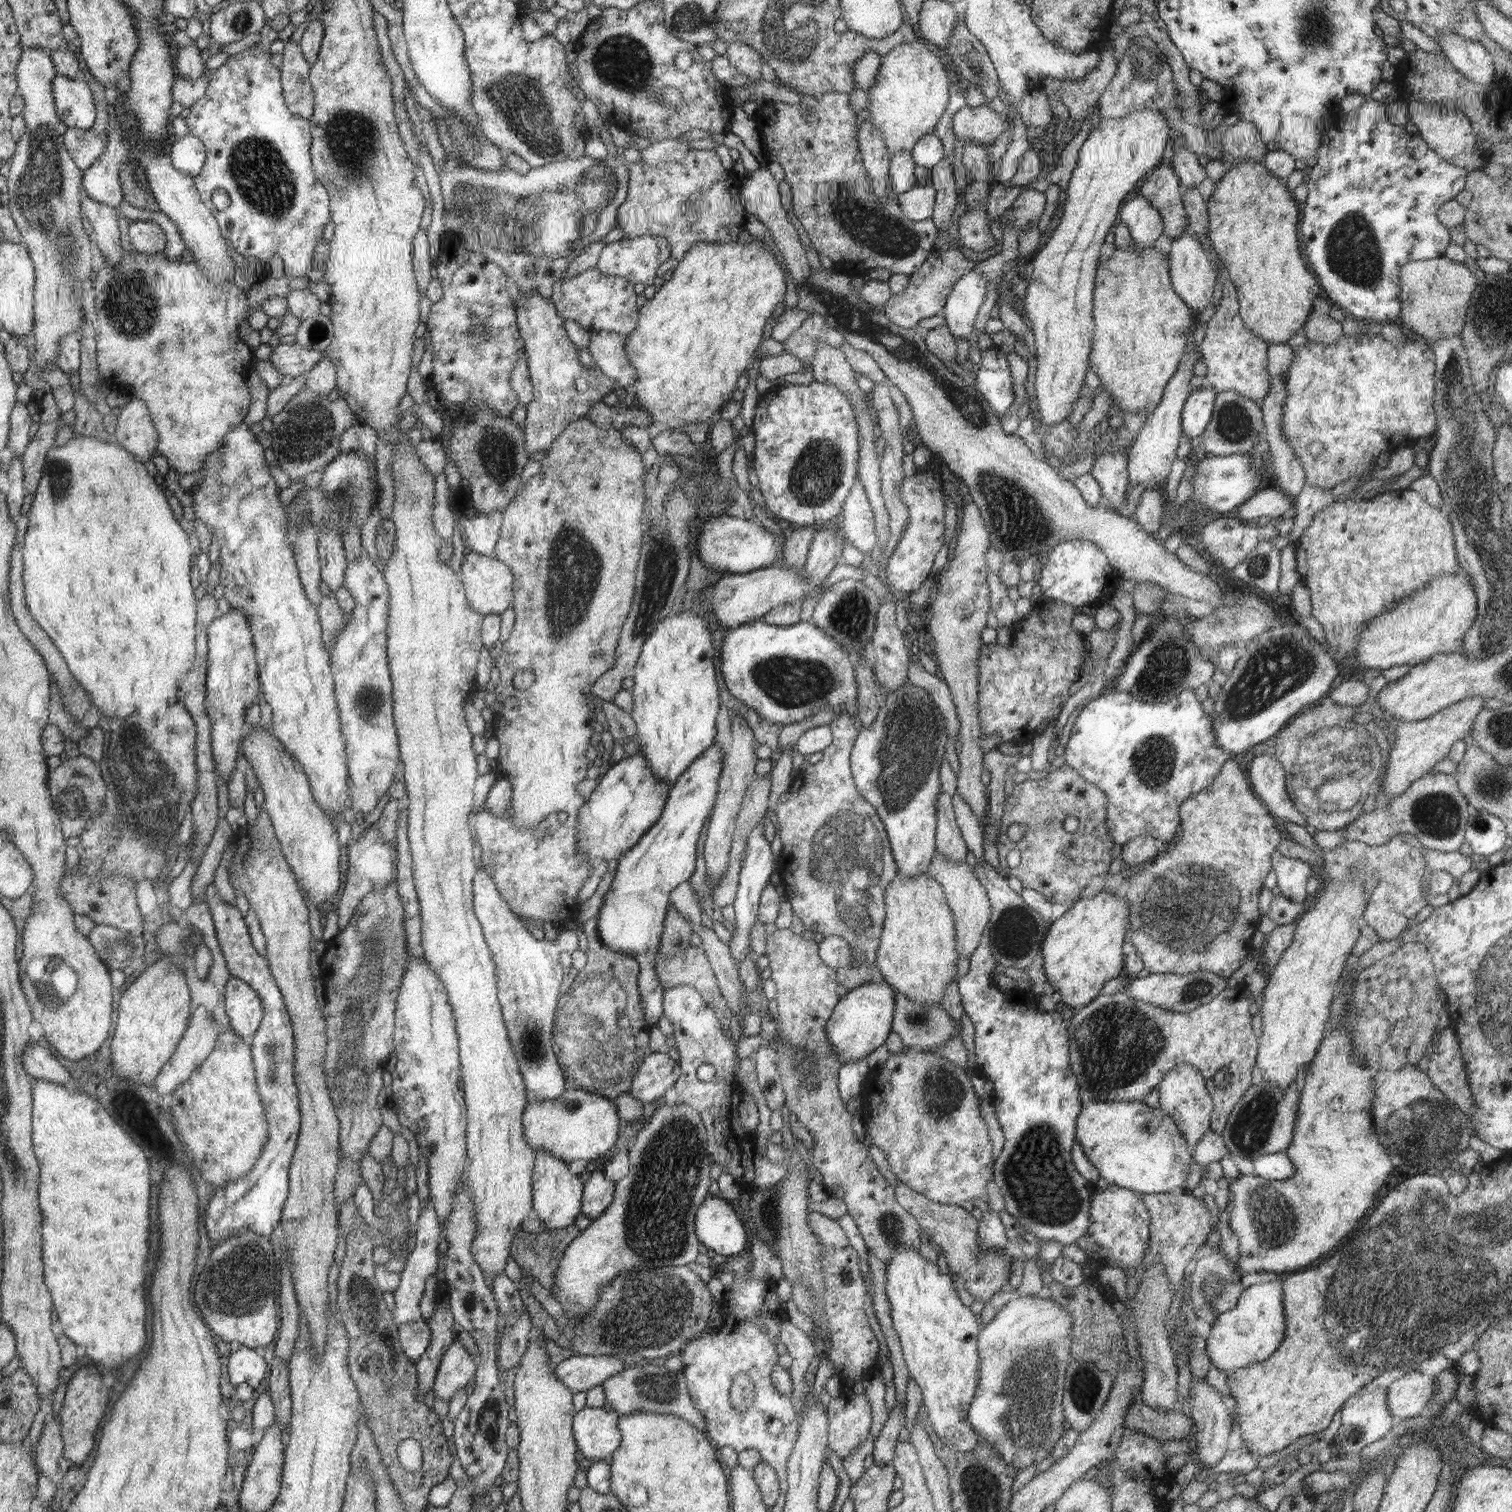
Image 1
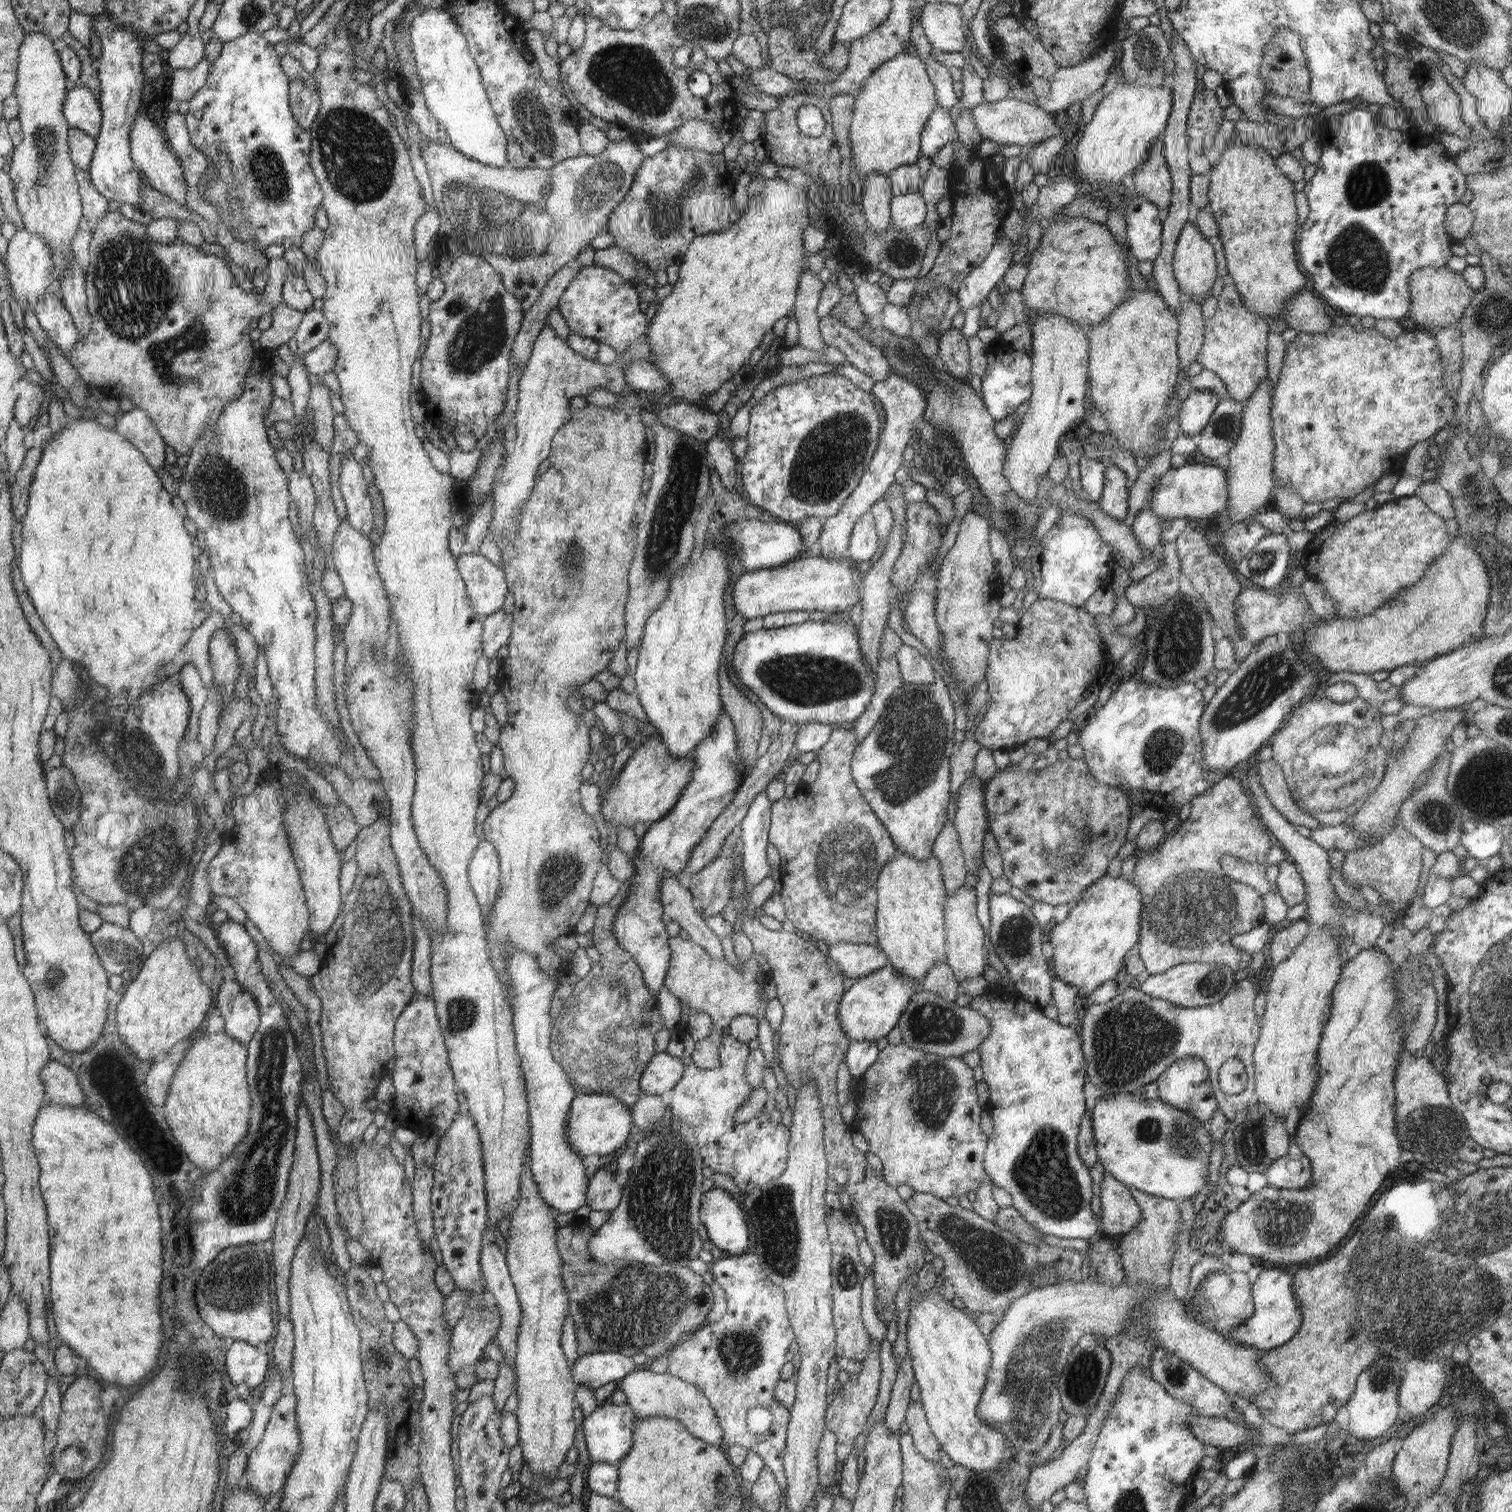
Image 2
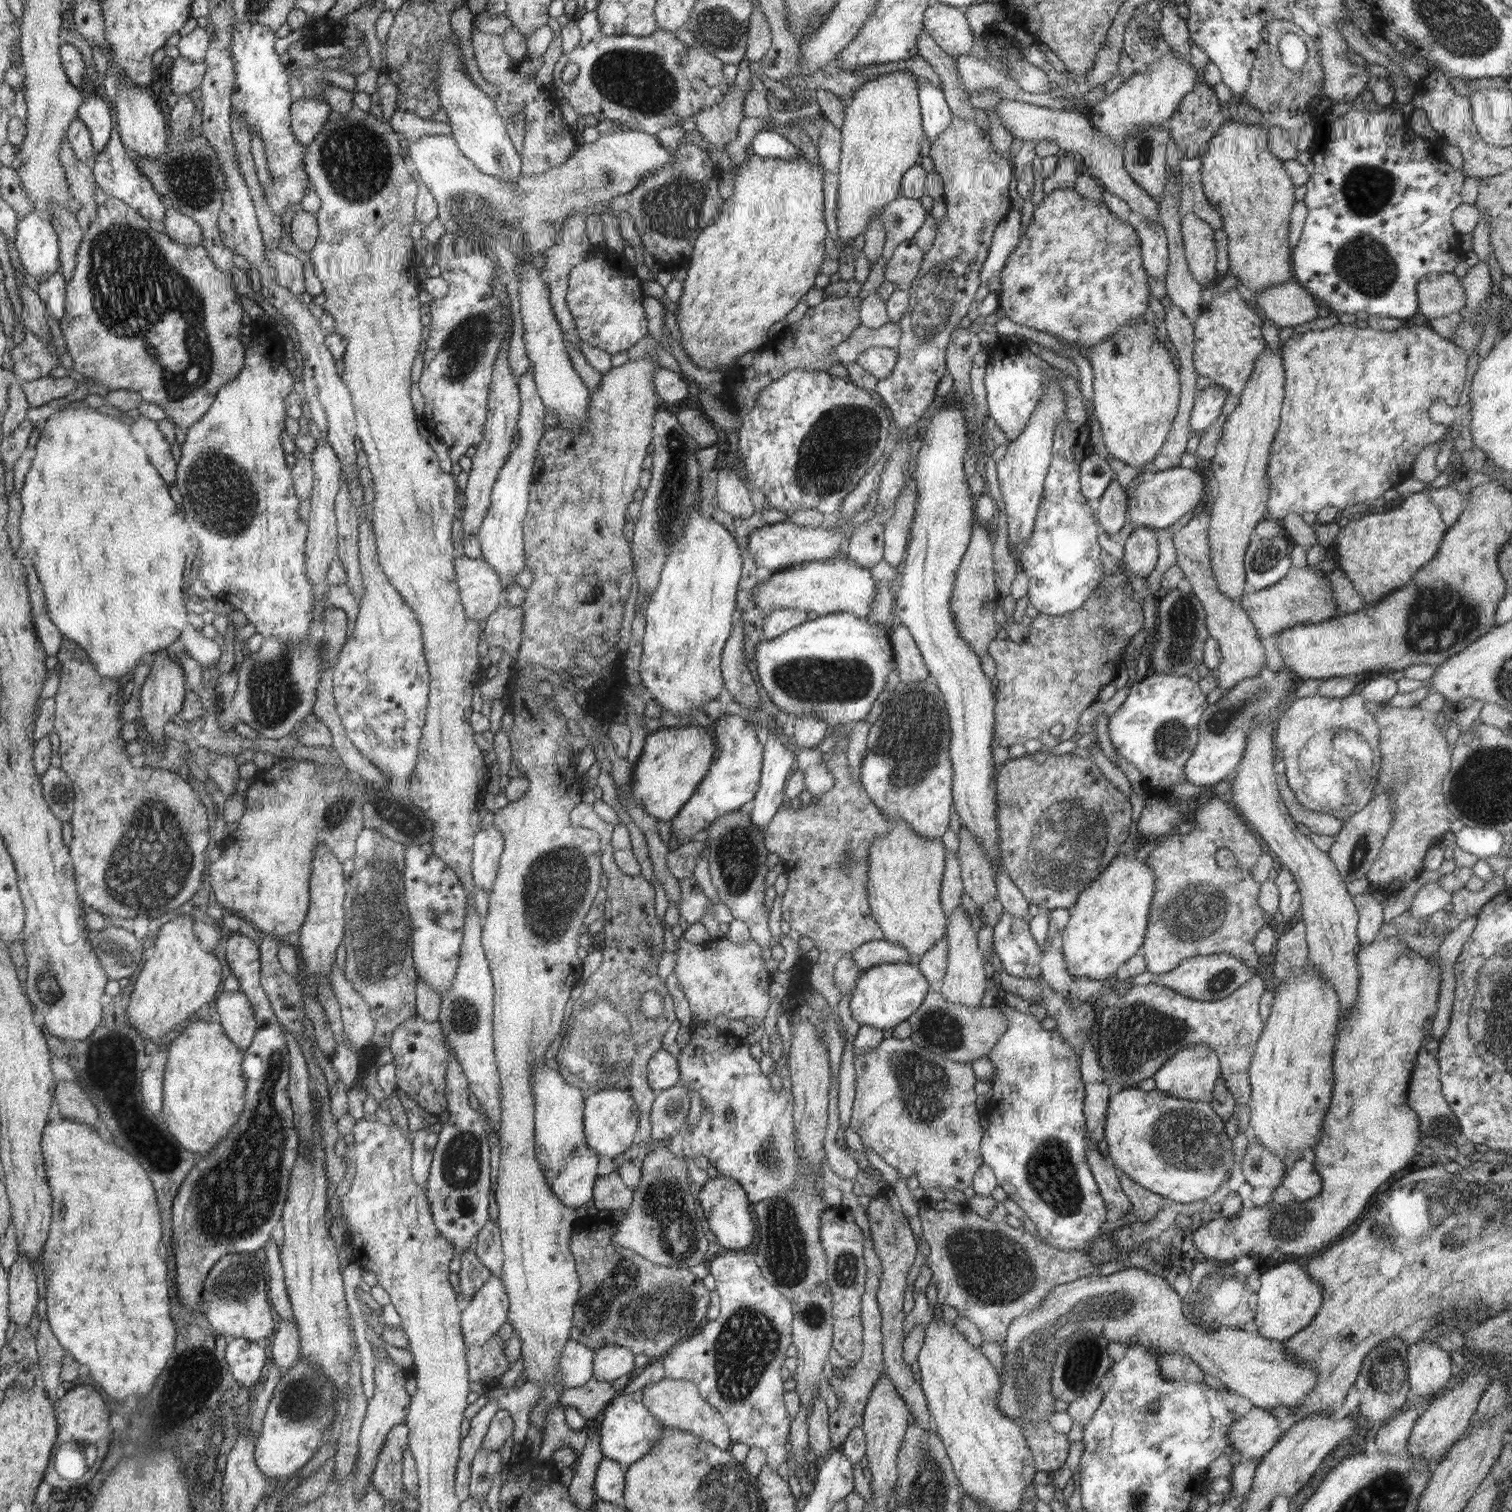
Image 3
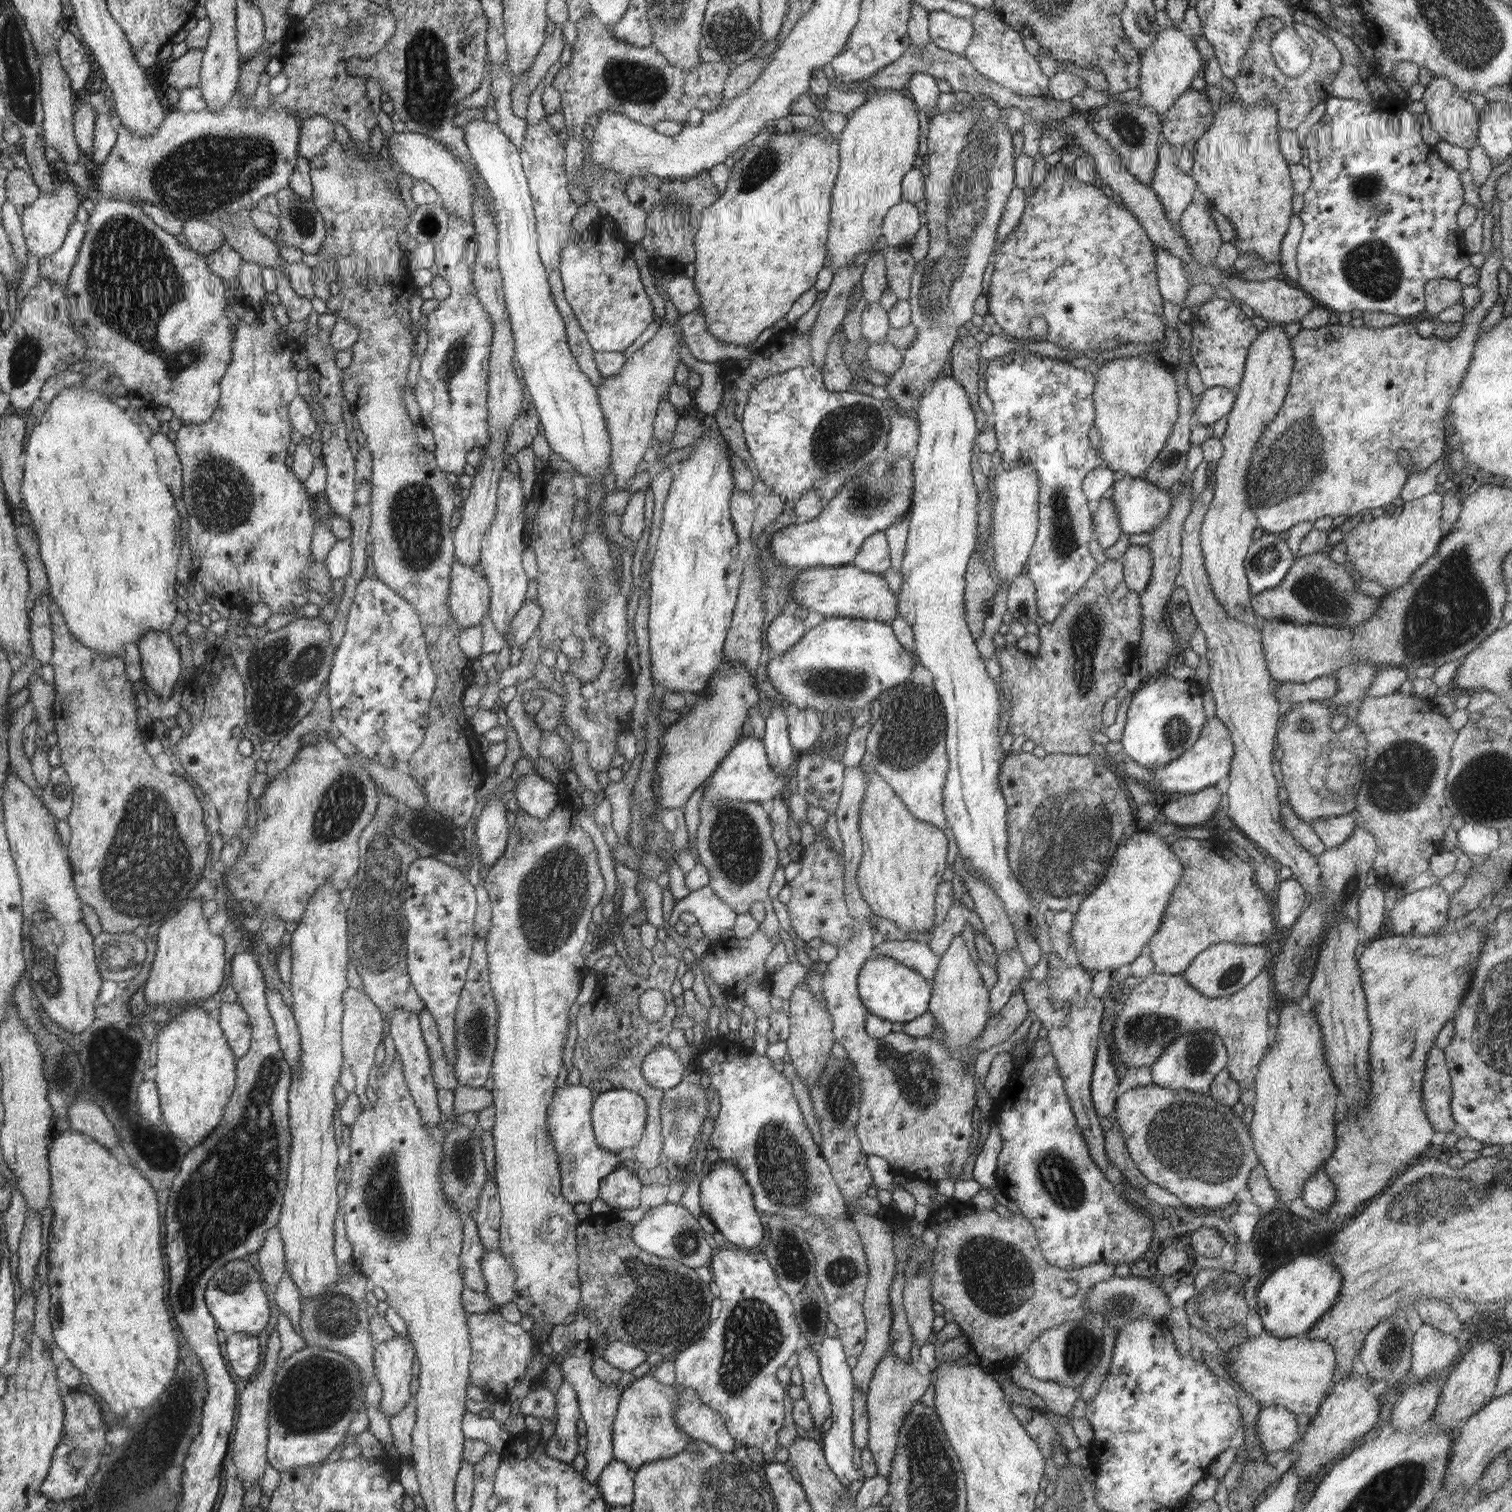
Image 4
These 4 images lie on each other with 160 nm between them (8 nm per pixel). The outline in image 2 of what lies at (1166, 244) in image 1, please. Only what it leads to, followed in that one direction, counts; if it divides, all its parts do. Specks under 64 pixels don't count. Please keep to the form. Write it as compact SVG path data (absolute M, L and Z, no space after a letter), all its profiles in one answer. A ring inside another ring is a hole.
M1156 139L1148 150L1146 163L1134 171L1134 192L1160 210L1168 210L1173 198L1173 180L1162 155L1162 140Z

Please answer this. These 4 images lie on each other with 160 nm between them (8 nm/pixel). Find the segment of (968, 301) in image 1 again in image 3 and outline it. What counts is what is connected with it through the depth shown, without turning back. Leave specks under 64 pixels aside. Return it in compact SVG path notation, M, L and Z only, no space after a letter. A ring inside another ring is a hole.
M1011 207L1005 218L998 224L986 260L979 270L979 279L982 285L992 280L992 278L1000 276L1002 269L1006 266L1008 257L1018 246L1020 228L1022 228L1020 217L1020 209Z

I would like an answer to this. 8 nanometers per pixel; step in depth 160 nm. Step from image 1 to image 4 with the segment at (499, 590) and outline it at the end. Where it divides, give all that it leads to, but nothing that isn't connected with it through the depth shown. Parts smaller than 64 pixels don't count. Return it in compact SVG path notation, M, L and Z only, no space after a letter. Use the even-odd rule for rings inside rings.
M460 561L453 564L453 580L449 592L450 616L463 627L480 625L489 613L490 584L484 574Z

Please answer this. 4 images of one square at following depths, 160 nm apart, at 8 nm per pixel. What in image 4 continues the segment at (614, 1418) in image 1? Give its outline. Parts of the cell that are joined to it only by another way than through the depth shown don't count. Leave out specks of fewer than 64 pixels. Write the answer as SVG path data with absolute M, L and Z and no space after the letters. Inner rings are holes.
M652 1371L625 1387L620 1395L612 1425L614 1458L637 1471L646 1463L667 1459L684 1451L692 1438L682 1431L673 1419L678 1399L679 1388L660 1383Z

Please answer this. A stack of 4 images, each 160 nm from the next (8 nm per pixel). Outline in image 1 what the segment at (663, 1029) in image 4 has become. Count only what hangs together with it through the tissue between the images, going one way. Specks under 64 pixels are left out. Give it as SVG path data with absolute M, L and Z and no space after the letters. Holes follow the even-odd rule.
M597 916L587 920L581 930L587 936L587 963L577 974L570 990L561 998L559 1023L554 1027L554 1049L562 1069L566 1069L569 1088L615 1099L616 1096L629 1093L634 1076L641 1069L645 1057L651 1053L648 1031L654 1024L645 1021L645 1009L641 1004L641 967L638 961L632 956L614 952L603 944L597 931Z

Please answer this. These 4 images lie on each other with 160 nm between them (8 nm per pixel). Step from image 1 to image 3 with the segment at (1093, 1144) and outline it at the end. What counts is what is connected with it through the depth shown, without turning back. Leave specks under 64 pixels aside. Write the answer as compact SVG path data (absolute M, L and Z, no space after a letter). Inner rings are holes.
M1130 1087L1110 1096L1107 1108L1103 1133L1109 1156L1118 1172L1123 1172L1142 1188L1163 1198L1182 1204L1211 1198L1218 1188L1222 1188L1226 1172L1236 1164L1232 1138L1226 1135L1226 1122L1216 1115L1210 1102L1176 1099L1162 1095L1157 1089L1145 1092Z

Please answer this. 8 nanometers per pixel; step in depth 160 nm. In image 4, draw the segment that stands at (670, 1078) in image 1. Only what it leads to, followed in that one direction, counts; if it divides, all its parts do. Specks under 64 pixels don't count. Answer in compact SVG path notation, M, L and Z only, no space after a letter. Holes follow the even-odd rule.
M664 1043L658 1045L653 1052L646 1056L641 1072L644 1073L644 1078L649 1085L664 1091L680 1084L680 1080L684 1076L684 1066L678 1060L676 1052L668 1043Z

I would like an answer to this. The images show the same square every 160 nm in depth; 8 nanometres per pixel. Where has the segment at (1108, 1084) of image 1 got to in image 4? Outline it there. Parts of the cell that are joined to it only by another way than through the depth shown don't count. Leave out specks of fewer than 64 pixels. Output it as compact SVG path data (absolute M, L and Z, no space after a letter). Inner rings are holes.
M1271 962L1263 968L1258 976L1244 988L1238 990L1230 996L1220 998L1210 998L1202 996L1195 988L1192 988L1181 975L1164 975L1152 973L1141 979L1140 983L1132 990L1119 993L1118 1016L1114 1020L1112 1028L1112 1050L1118 1054L1124 1066L1132 1069L1138 1067L1152 1067L1158 1060L1164 1049L1170 1047L1179 1036L1184 1036L1187 1032L1195 1030L1209 1030L1215 1032L1222 1039L1224 1047L1228 1052L1226 1070L1230 1071L1232 1079L1240 1085L1240 1091L1244 1092L1255 1088L1254 1080L1258 1074L1258 1064L1262 1062L1264 1053L1270 1046L1268 1040L1268 1010L1272 1008L1274 1002L1274 988L1270 971Z

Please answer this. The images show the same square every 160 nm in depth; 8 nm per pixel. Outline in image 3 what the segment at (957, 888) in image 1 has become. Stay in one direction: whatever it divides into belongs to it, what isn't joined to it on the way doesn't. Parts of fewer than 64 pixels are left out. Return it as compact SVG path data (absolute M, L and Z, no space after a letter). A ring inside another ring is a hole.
M956 907L954 912L947 915L948 922L945 936L948 940L948 966L945 977L940 984L932 987L946 997L946 1000L956 1004L965 1004L971 1007L980 1007L981 1000L986 992L986 970L984 969L983 955L978 948L977 932L972 927L971 918L964 913L962 907Z

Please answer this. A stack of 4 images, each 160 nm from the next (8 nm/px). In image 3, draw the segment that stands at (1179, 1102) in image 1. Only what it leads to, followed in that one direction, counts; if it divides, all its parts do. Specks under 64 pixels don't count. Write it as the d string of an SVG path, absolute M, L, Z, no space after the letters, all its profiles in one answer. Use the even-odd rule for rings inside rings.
M1191 1044L1190 1047L1174 1054L1172 1059L1166 1061L1154 1074L1156 1089L1162 1095L1182 1100L1195 1100L1196 1102L1211 1102L1214 1099L1214 1085L1220 1077L1220 1059L1214 1049L1203 1044Z

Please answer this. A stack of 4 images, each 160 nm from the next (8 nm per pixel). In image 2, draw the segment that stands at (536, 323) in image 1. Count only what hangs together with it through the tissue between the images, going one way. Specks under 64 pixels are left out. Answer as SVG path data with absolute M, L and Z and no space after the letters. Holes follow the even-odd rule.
M549 323L545 324L537 336L527 365L522 371L519 382L519 401L512 427L517 430L512 450L506 453L505 462L500 466L493 484L495 512L489 524L490 534L499 544L502 539L512 540L516 536L519 508L529 498L536 480L536 470L552 454L552 442L561 427L570 421L570 398L586 397L594 388L604 388L614 394L627 390L624 367L636 359L651 357L651 348L647 342L647 334L642 336L625 351L618 354L617 359L609 365L592 360L578 353L567 340L558 337Z

